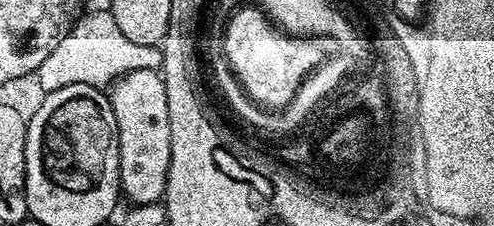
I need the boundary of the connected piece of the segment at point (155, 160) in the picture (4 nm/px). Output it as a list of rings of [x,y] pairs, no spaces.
[[[138,70],[116,78],[109,90],[113,116],[119,133],[119,185],[124,199],[147,206],[164,197],[167,192],[167,173],[171,163],[169,140],[169,103],[165,101],[165,84],[159,70]]]

